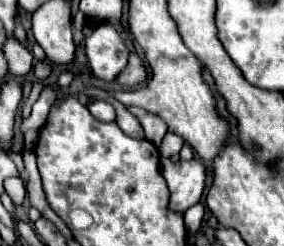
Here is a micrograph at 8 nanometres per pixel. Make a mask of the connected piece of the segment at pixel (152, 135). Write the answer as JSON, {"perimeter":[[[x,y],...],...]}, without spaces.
{"perimeter":[[[129,108],[129,110],[139,118],[141,126],[145,130],[147,140],[153,142],[155,146],[159,146],[161,140],[163,140],[163,136],[165,136],[165,132],[167,132],[167,124],[157,114],[153,114],[149,110],[143,110],[143,108]]]}

